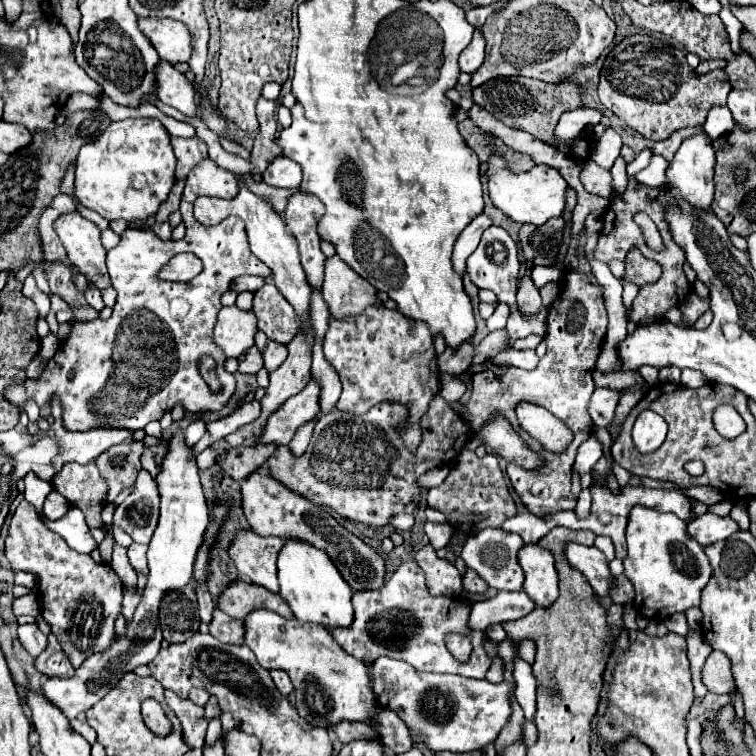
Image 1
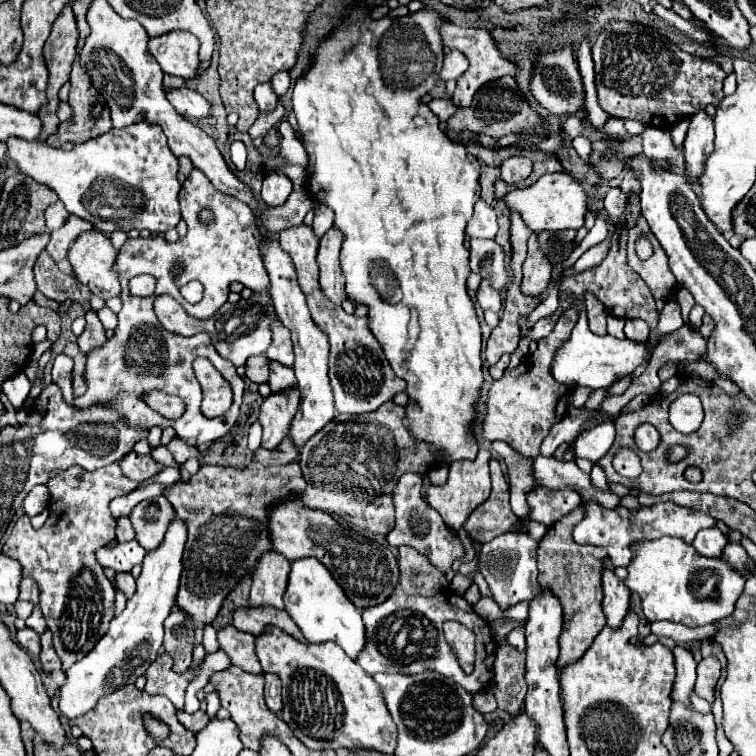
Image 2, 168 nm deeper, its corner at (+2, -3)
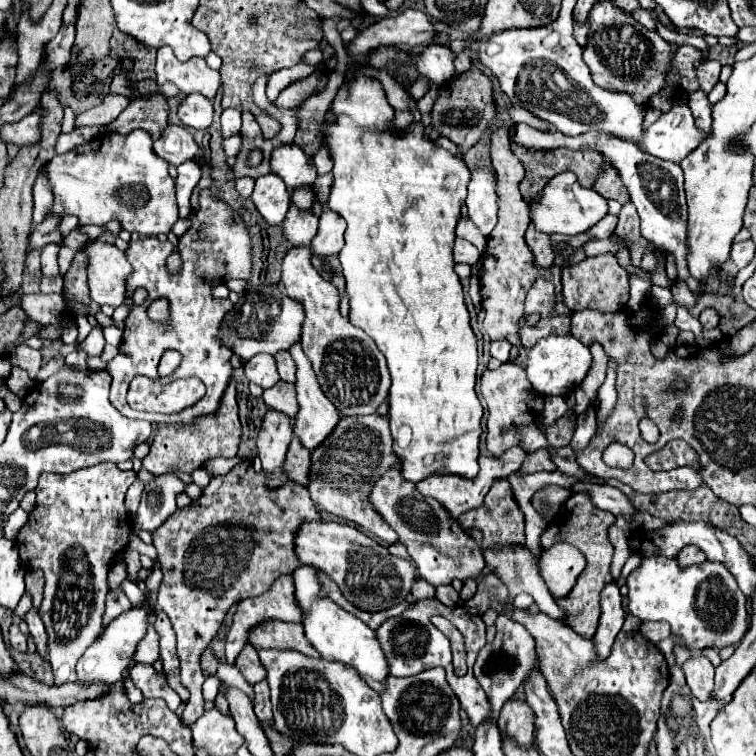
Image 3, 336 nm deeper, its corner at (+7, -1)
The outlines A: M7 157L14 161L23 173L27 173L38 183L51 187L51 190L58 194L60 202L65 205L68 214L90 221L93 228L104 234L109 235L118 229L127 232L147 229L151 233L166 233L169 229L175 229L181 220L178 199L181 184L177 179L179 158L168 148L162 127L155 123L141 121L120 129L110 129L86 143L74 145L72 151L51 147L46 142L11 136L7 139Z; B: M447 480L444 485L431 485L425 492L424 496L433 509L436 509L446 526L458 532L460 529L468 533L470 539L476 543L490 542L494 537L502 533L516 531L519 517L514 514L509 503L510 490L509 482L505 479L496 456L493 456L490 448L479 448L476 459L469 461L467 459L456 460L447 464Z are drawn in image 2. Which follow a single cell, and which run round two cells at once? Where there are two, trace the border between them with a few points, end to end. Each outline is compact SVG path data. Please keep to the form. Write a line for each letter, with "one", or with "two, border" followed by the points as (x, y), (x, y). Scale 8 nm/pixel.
A: one
B: two, border (492, 455), (488, 462), (490, 492), (469, 513), (461, 528)

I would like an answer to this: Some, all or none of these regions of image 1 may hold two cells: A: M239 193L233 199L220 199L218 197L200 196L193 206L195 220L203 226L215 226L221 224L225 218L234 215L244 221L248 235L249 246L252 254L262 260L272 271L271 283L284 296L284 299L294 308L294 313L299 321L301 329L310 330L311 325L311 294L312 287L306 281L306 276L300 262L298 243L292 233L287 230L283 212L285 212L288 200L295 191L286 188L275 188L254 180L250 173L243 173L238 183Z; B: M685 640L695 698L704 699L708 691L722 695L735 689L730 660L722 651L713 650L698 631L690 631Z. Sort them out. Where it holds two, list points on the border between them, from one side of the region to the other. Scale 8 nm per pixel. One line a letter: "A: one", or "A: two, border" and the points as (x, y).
A: two, border (240, 181), (253, 193), (261, 197), (278, 214), (282, 215)
B: two, border (713, 650), (705, 658), (700, 671), (701, 682), (708, 690)

